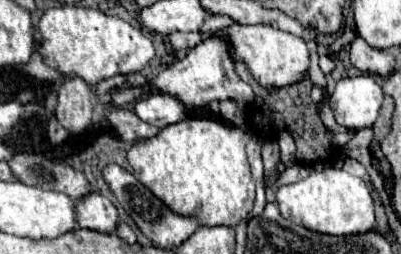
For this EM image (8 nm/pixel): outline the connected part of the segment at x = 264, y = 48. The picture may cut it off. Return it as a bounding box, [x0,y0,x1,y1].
[205,23,309,89]

